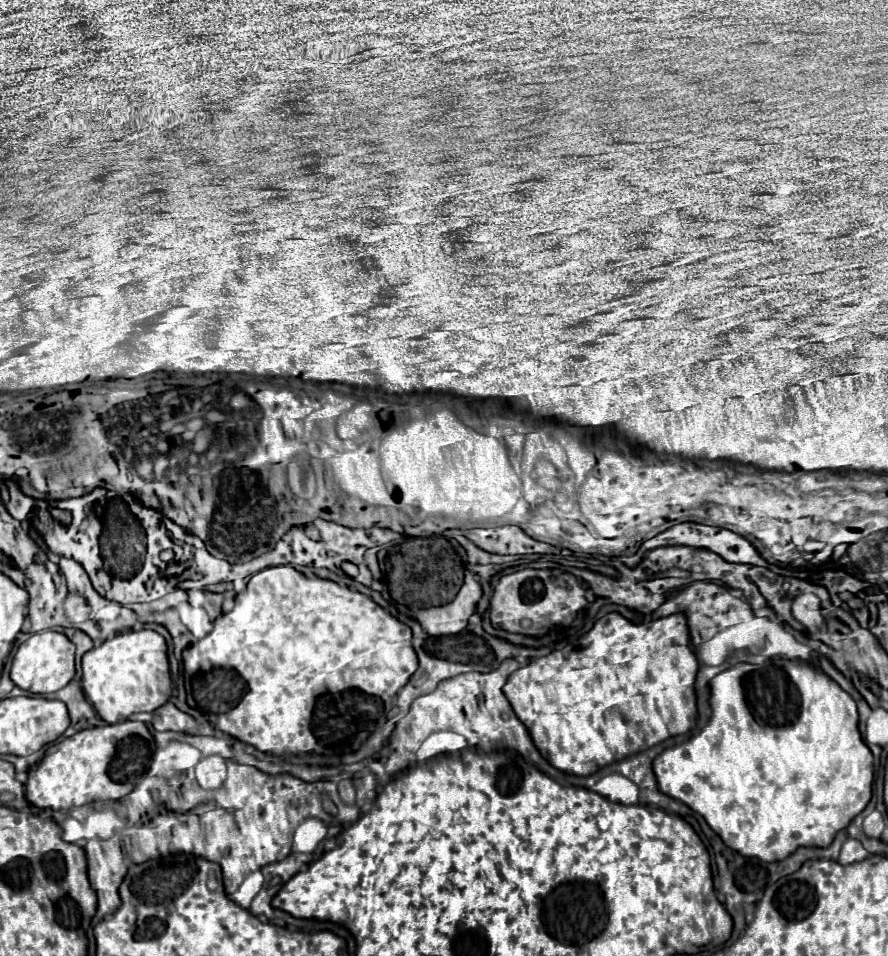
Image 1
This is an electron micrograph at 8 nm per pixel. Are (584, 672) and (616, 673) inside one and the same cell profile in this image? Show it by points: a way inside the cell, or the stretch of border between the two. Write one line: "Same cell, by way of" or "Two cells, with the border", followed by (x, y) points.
Same cell, by way of (600, 669)

